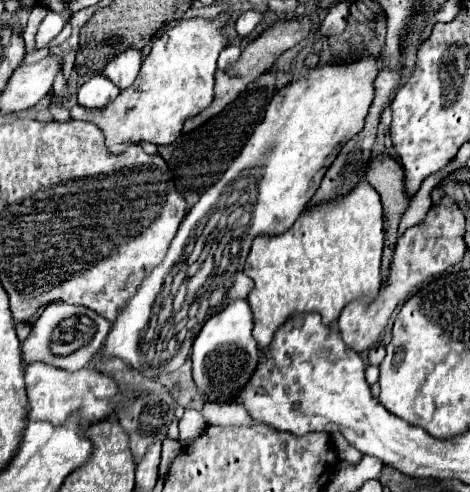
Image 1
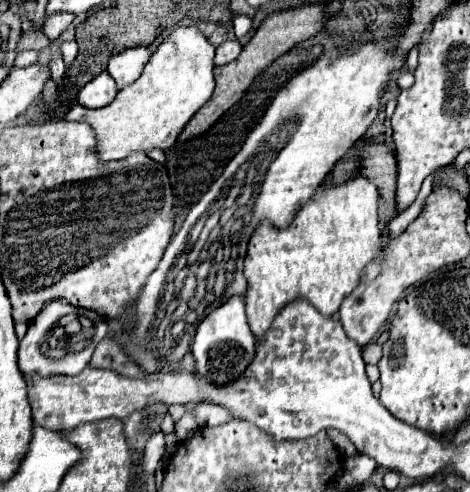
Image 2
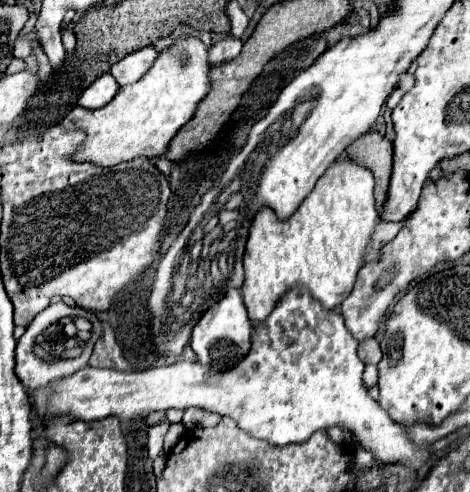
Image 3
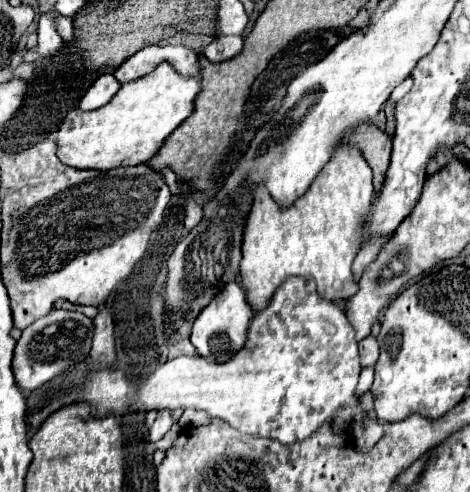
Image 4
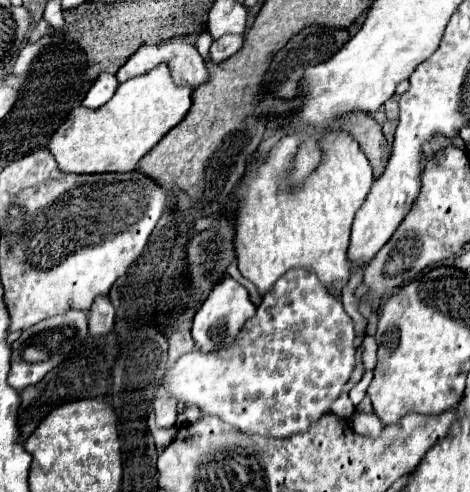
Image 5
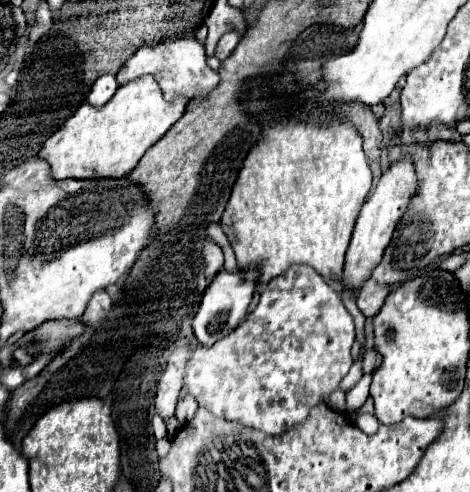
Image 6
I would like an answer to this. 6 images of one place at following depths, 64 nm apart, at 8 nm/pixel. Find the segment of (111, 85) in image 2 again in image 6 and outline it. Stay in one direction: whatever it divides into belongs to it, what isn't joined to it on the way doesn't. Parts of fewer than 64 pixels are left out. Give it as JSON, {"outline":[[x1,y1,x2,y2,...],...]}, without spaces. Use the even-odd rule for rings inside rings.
{"outline":[[110,74,100,76,100,78,94,82,94,86,92,86,90,94,88,94,88,104,90,104,90,106,96,106,96,108,104,106,104,104,114,96,116,88,118,88,118,82,116,82,114,76,110,76]]}

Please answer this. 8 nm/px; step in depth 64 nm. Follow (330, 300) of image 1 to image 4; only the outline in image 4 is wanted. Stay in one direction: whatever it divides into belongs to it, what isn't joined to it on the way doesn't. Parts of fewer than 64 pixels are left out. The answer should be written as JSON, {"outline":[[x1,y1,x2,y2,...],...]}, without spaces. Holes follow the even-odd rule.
{"outline":[[340,144,314,178,310,188,292,204,280,208,264,184,254,190,254,202,242,236,242,286,248,304,260,312,288,276,312,276,320,296,342,304,356,294,352,262,362,246,362,216,374,196,372,170,356,146]]}

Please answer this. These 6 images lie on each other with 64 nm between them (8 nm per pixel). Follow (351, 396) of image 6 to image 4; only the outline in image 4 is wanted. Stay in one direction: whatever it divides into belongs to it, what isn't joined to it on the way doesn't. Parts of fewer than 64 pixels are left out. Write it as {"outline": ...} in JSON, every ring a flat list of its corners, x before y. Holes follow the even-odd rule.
{"outline":[[362,368,362,374,360,374,360,380,358,380,358,390,356,390,356,394,362,396,362,394,372,386,372,380,374,380,374,368]]}

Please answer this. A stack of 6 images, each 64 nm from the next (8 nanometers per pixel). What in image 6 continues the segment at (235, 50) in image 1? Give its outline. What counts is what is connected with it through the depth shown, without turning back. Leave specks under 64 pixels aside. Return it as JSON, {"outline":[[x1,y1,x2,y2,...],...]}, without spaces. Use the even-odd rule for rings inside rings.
{"outline":[[226,32,226,34,220,38,218,46,216,46,216,58,218,58,218,60,226,60,226,58,232,54,232,50,236,48,238,42,240,42,240,34,238,34,238,32]]}

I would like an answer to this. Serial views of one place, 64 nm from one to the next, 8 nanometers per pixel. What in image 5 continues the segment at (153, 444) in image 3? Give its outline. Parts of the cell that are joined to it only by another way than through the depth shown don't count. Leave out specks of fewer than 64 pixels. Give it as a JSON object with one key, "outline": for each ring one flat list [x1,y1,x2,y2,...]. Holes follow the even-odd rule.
{"outline":[[160,392,154,400,154,412,156,412,156,422,158,426,174,426,176,424,176,400,170,398,166,392]]}

